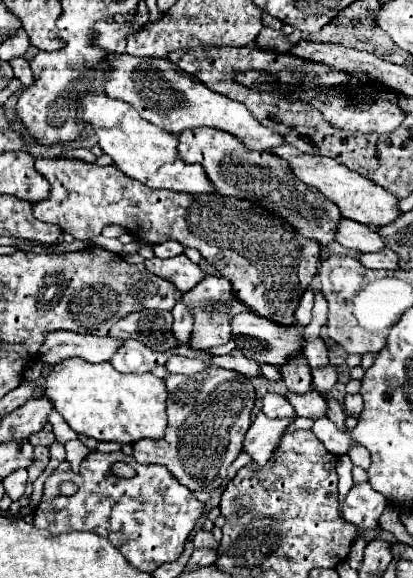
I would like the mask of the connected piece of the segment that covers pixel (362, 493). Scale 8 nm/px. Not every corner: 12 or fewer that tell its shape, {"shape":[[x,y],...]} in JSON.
{"shape":[[355,483],[343,519],[365,529],[379,525],[387,505],[369,483]]}

